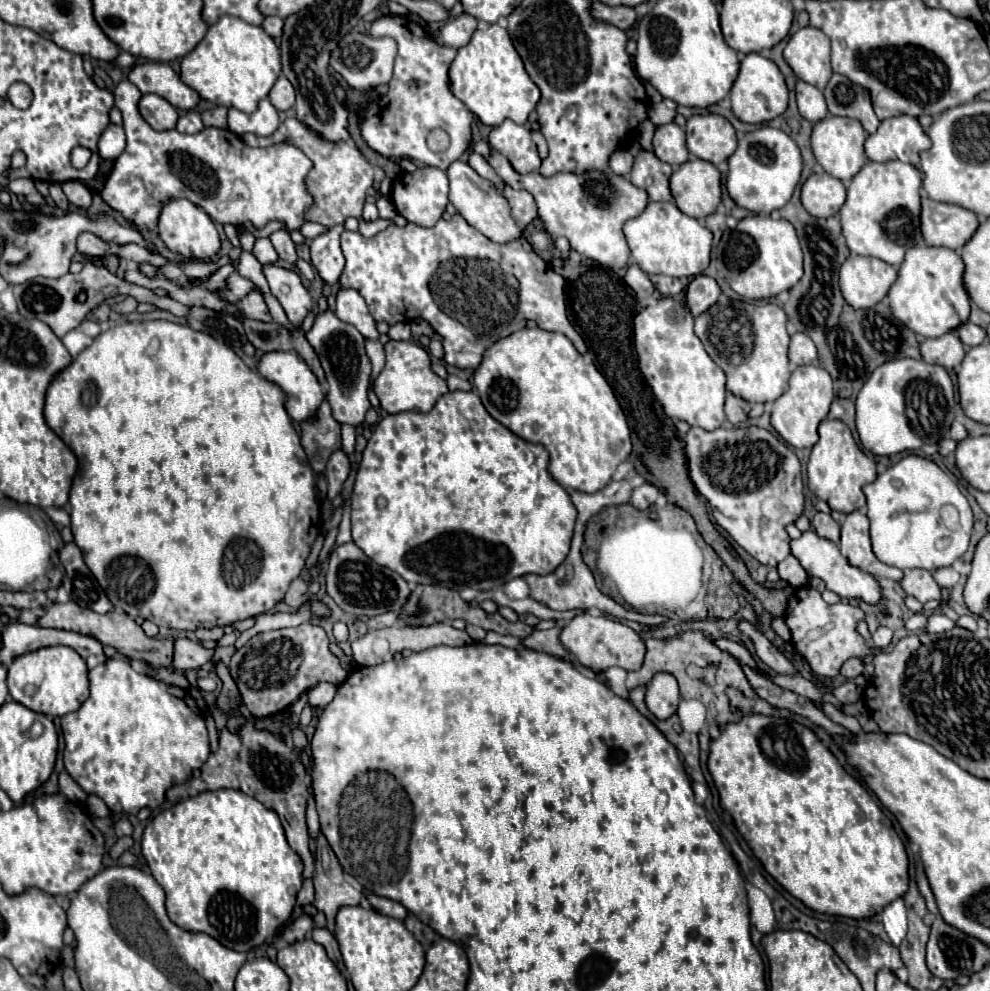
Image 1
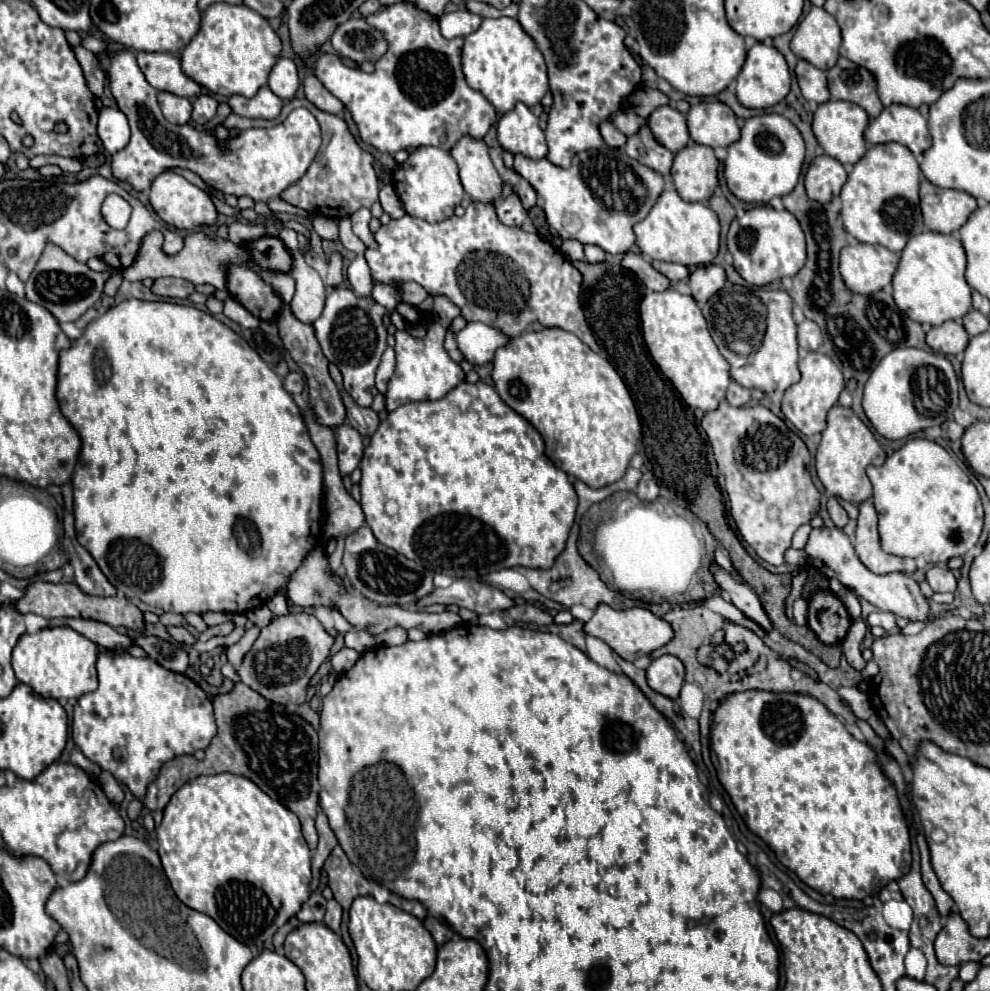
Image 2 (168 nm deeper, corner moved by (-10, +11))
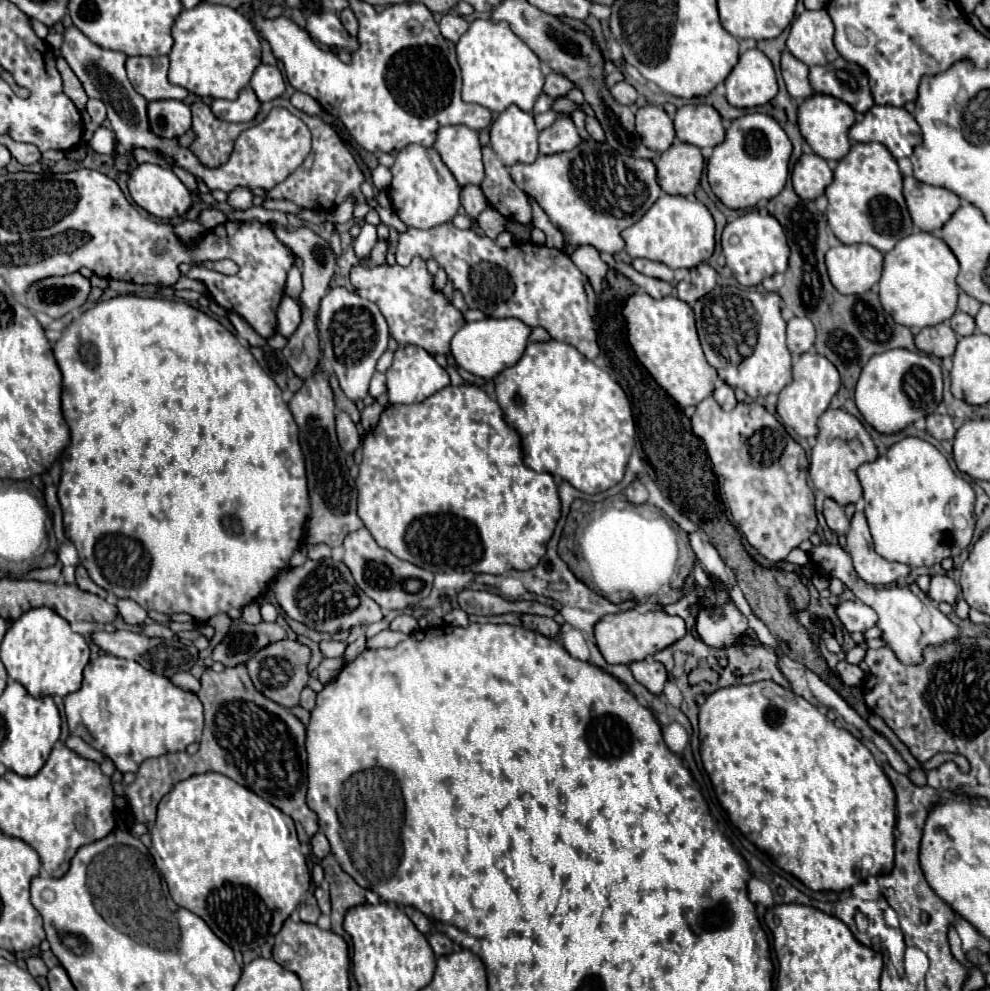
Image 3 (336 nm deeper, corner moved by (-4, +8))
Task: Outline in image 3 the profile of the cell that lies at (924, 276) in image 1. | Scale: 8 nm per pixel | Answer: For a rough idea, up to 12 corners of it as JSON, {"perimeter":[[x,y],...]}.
{"perimeter":[[939,236],[883,256],[881,306],[909,328],[957,310],[959,262]]}

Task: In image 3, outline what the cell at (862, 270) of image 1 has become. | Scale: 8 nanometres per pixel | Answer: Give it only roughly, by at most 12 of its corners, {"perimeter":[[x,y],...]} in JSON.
{"perimeter":[[869,244],[825,254],[831,284],[863,294],[881,276],[883,254]]}

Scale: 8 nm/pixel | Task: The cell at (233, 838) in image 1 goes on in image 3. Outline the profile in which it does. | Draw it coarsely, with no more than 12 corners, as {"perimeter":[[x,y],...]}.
{"perimeter":[[217,772],[159,802],[175,904],[235,952],[311,888],[293,820]]}

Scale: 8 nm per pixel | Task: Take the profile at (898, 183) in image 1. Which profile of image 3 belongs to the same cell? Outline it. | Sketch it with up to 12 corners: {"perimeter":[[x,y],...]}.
{"perimeter":[[853,144],[825,188],[843,244],[889,252],[913,232],[883,144]]}

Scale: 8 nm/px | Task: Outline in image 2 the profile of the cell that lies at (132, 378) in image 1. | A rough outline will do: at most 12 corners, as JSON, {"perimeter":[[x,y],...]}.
{"perimeter":[[129,299],[59,355],[111,585],[245,613],[317,545],[281,377]]}

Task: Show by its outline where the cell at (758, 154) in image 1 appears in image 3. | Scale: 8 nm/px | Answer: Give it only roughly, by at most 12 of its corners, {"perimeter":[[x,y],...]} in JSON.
{"perimeter":[[767,114],[735,118],[707,160],[731,210],[773,198],[791,142]]}

